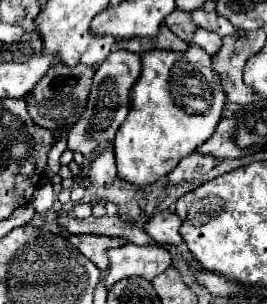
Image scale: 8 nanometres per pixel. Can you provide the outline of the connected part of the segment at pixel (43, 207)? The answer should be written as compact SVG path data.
M43 178L41 184L39 184L39 188L37 188L35 194L33 194L31 204L33 204L33 208L35 208L37 212L47 212L47 210L51 210L53 200L55 200L55 192L53 192L53 188L51 188L51 182L49 182L47 178Z

